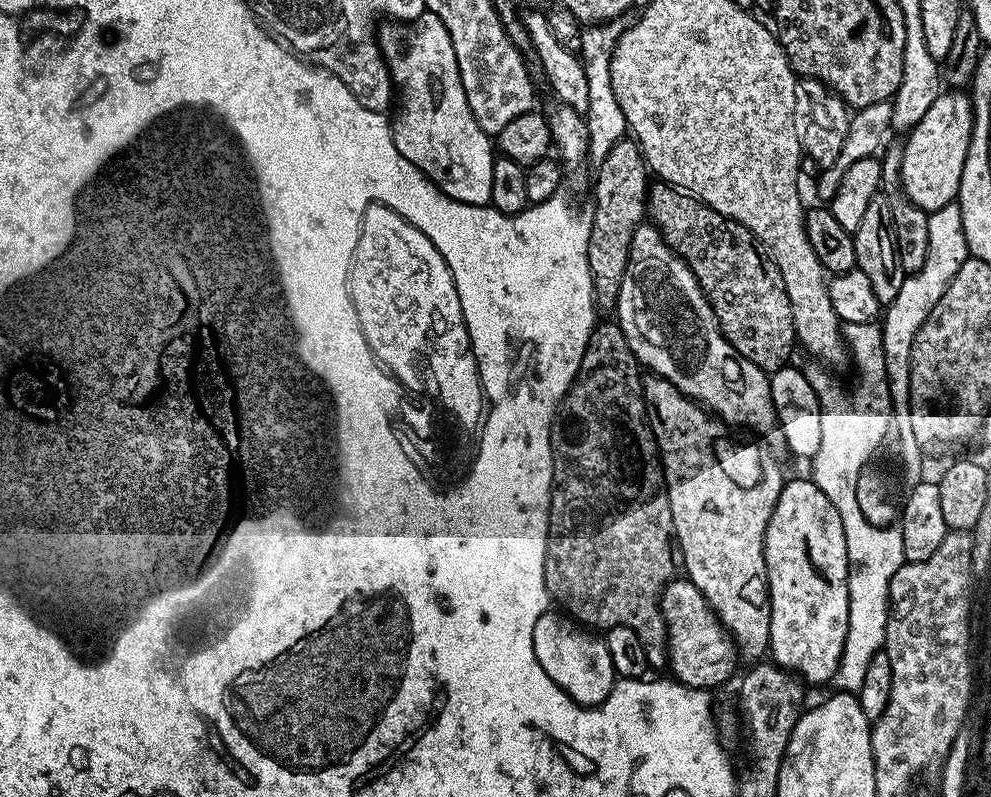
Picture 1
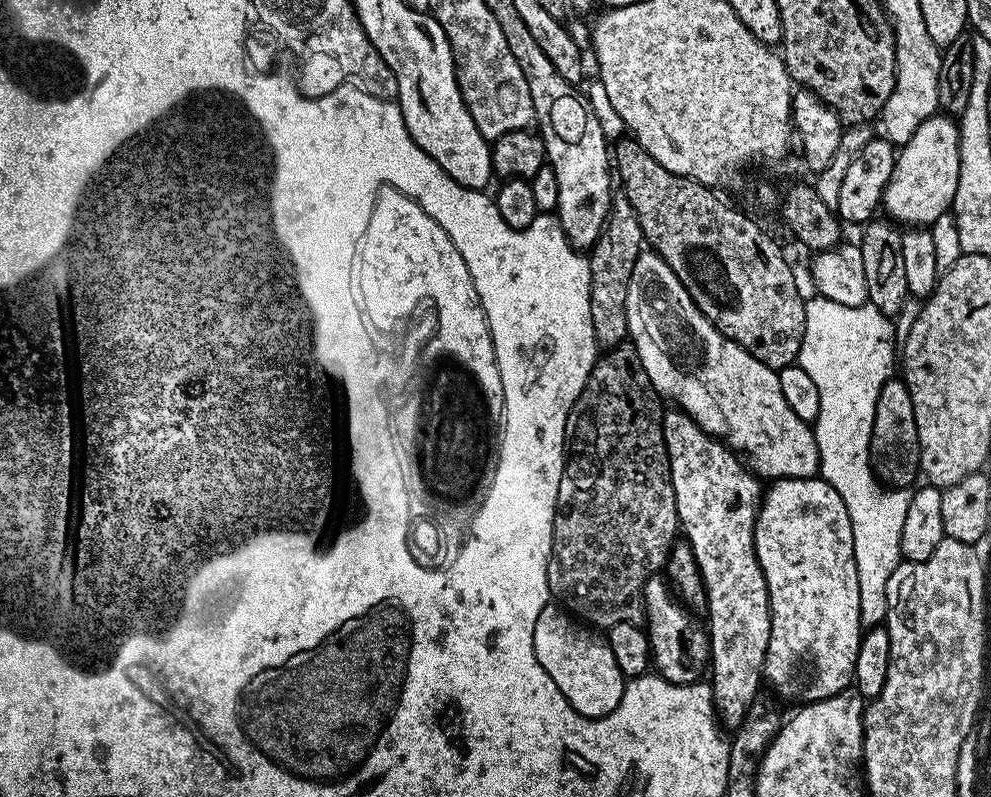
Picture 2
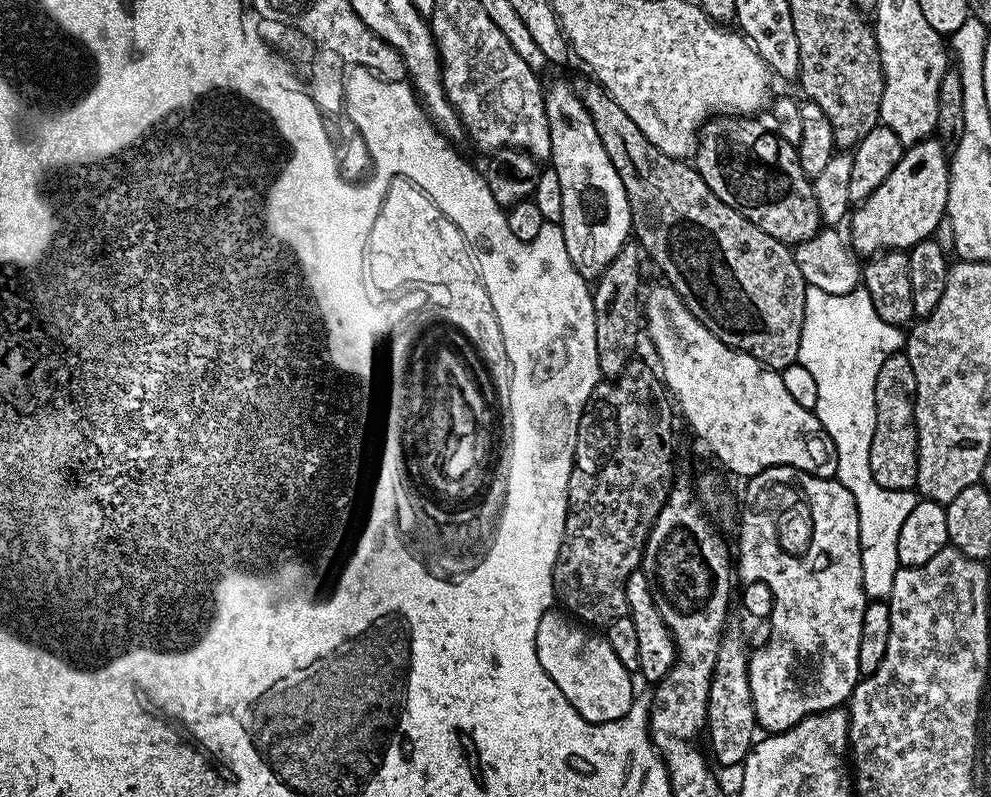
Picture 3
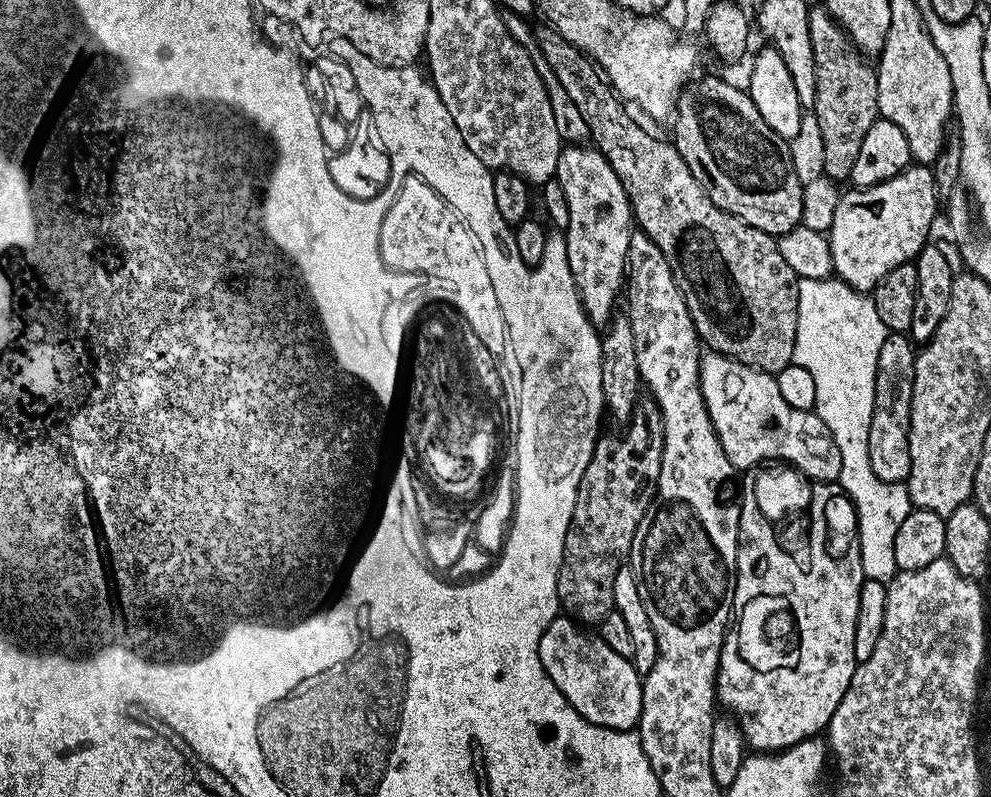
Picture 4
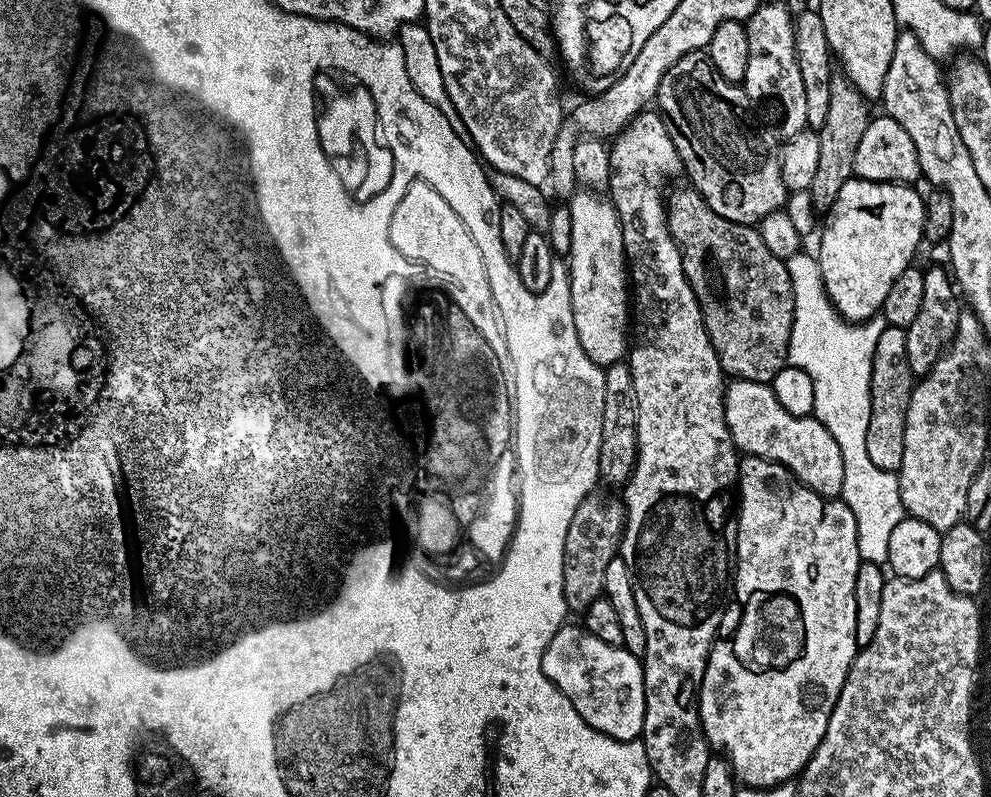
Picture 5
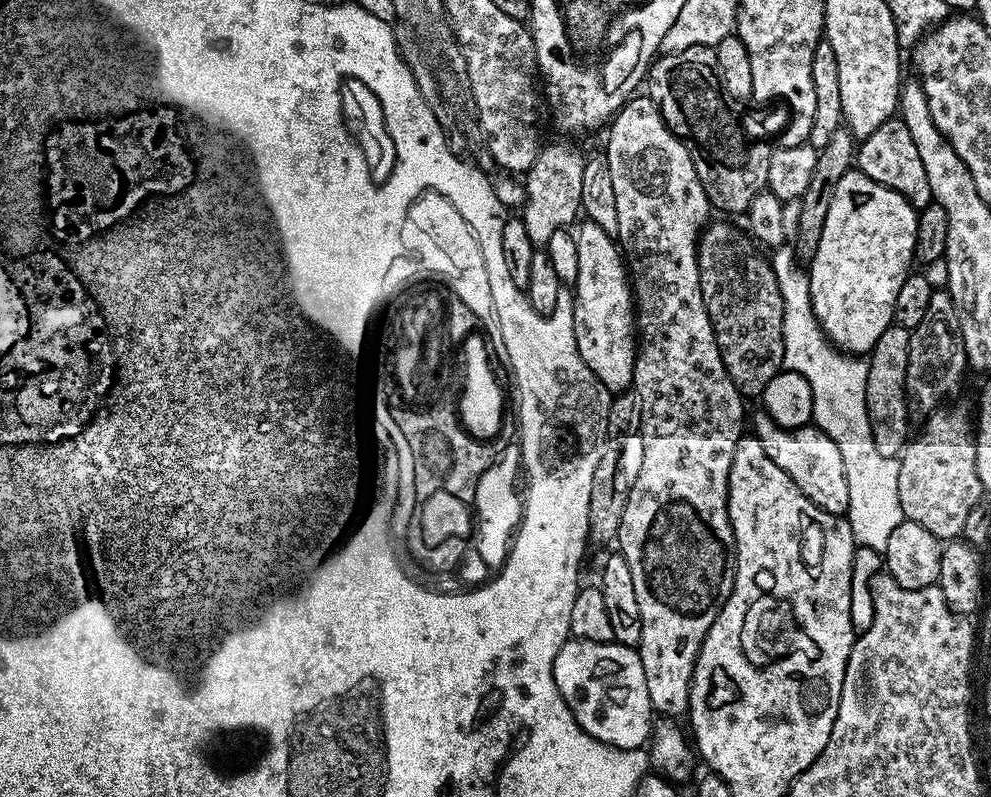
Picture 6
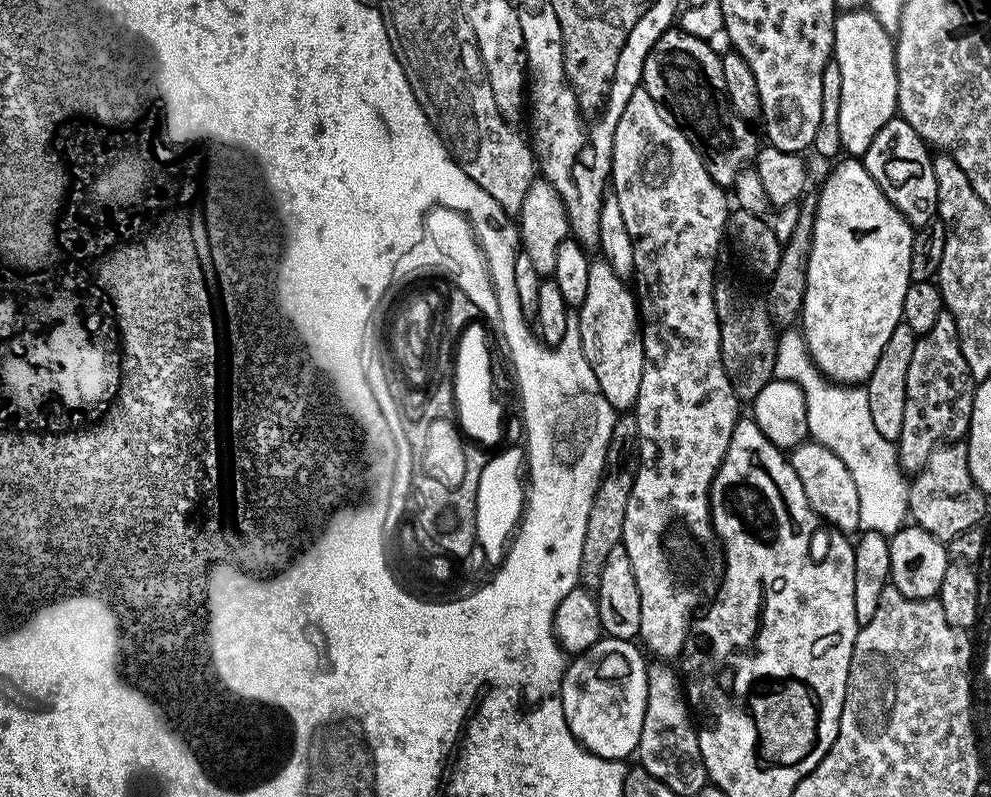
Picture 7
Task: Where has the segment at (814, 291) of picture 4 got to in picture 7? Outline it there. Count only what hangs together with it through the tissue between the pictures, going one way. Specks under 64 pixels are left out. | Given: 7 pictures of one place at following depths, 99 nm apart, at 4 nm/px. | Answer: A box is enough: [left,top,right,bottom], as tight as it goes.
[774,327,908,537]

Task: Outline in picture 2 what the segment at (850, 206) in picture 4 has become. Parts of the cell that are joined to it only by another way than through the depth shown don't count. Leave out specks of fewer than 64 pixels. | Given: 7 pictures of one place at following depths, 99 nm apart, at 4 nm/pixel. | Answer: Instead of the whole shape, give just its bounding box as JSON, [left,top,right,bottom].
[883,115,960,226]

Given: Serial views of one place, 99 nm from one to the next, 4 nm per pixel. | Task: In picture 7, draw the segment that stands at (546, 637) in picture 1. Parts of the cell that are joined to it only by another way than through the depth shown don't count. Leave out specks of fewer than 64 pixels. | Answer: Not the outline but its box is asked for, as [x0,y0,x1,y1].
[560,638,648,761]

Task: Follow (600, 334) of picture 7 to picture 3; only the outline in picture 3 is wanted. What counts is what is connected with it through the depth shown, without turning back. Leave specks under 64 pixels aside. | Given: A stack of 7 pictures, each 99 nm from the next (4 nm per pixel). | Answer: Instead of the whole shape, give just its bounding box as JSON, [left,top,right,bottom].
[544,83,633,278]

